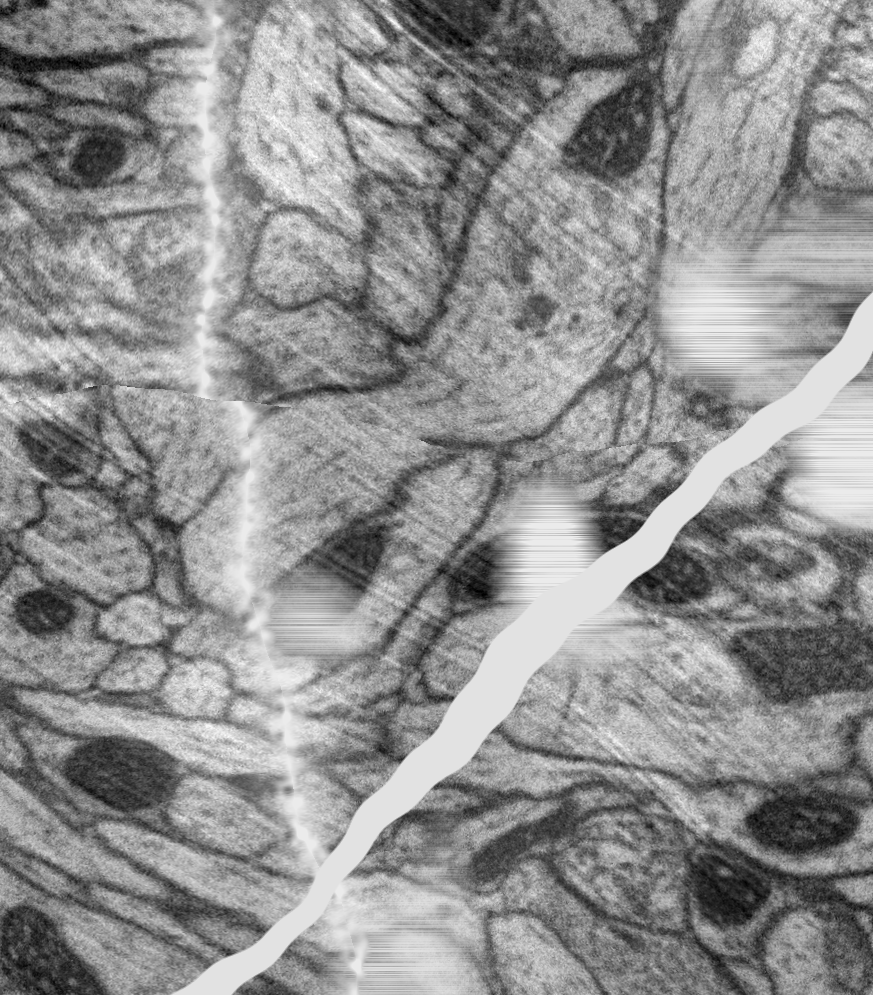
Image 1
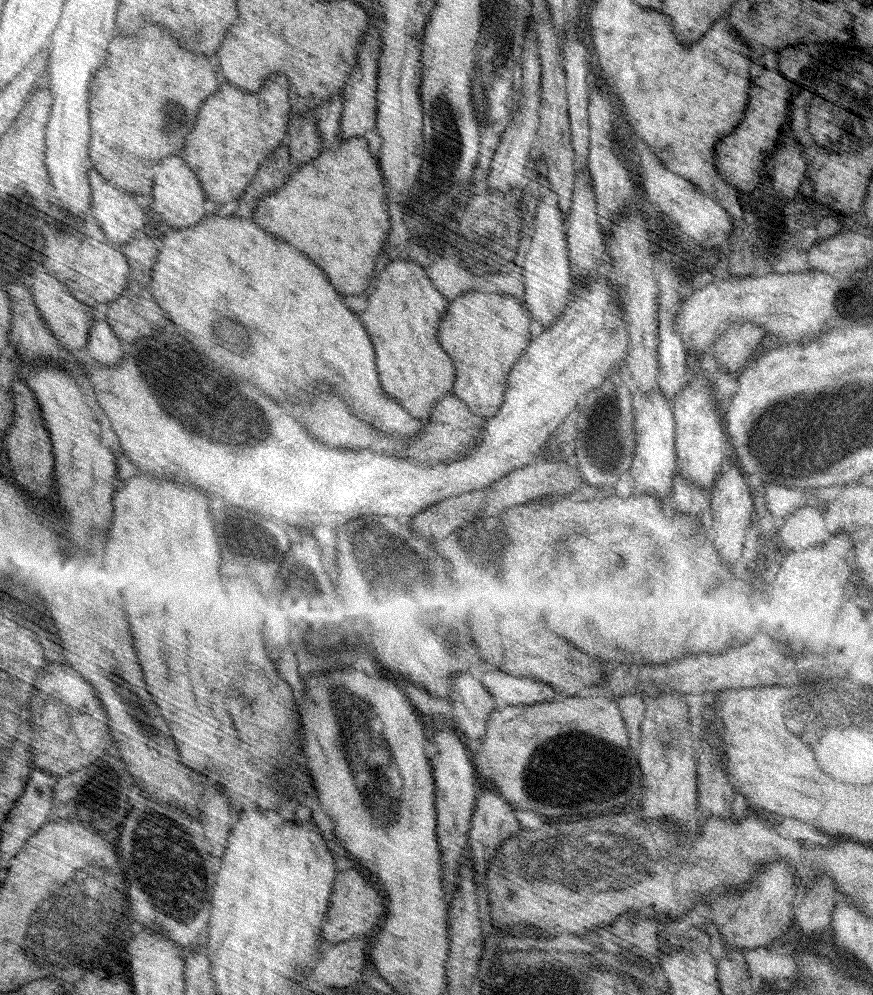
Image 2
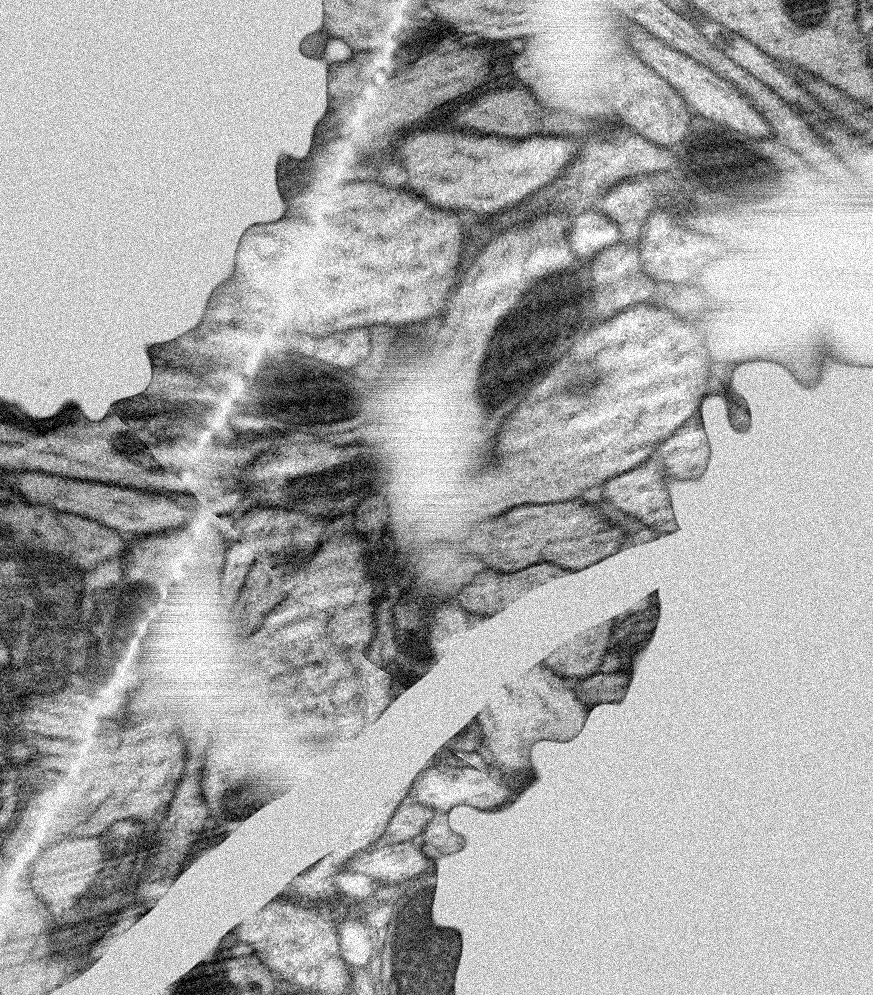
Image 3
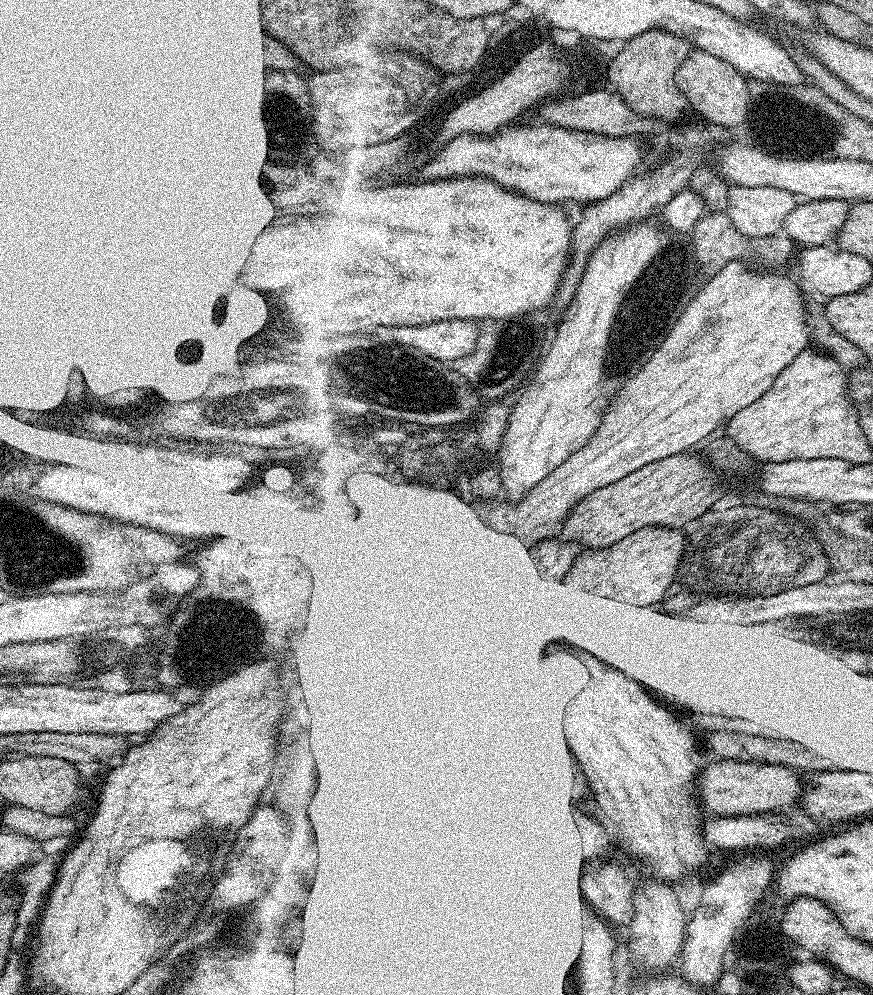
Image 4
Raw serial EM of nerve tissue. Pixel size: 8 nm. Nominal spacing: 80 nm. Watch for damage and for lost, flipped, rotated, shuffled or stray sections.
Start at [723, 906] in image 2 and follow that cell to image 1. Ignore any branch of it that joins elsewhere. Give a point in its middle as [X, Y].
[839, 152]

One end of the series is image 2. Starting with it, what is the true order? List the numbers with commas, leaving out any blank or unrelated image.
2, 3, 4, 1

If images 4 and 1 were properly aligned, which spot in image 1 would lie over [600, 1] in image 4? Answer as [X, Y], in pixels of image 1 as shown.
[387, 906]

